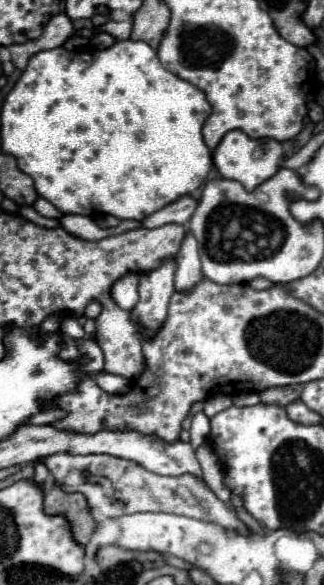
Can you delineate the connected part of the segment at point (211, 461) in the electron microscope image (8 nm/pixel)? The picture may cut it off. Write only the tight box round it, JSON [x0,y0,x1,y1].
[196,445,230,503]

